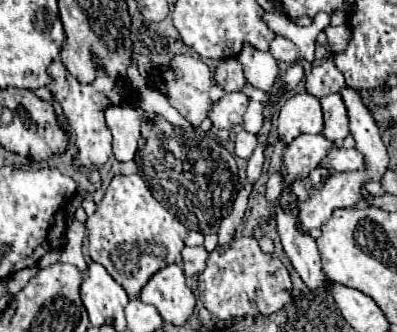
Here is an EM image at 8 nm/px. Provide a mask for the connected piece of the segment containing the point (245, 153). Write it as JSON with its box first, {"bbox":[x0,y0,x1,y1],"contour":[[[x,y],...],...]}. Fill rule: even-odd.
{"bbox":[236,131,256,159],"contour":[[[248,131],[236,133],[236,155],[242,159],[248,159],[256,147],[256,135]]]}

